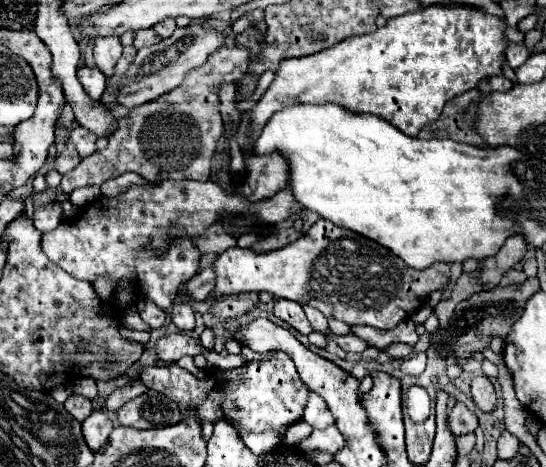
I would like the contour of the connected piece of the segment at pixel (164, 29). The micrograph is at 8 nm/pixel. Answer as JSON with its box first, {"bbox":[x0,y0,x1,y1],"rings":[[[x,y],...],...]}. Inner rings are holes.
{"bbox":[154,19,176,39],"rings":[[[164,19],[158,25],[154,25],[154,31],[158,33],[158,37],[166,39],[166,37],[170,37],[176,31],[176,23],[174,23],[174,19]]]}

